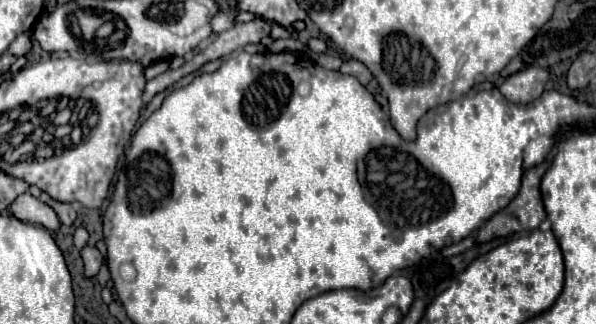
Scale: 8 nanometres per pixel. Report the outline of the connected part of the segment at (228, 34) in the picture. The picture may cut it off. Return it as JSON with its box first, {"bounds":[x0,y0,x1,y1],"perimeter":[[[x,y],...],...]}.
{"bounds":[206,17,270,59],"perimeter":[[[258,17],[250,23],[236,23],[232,29],[214,37],[214,41],[208,47],[206,57],[208,59],[226,57],[232,51],[242,49],[248,43],[260,43],[268,35],[270,35],[270,23],[264,21],[262,17]]]}

